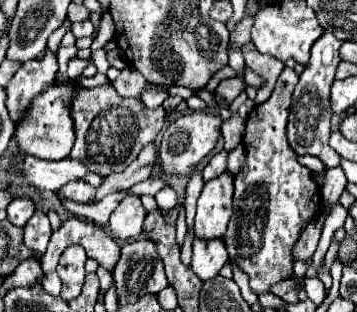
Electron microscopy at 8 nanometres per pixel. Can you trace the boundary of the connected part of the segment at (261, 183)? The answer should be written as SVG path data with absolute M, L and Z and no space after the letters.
M284 68L272 96L248 114L244 134L246 162L234 180L234 212L224 244L230 258L250 276L250 288L256 294L264 294L272 284L290 278L292 248L302 228L306 228L322 206L312 172L298 164L296 154L286 144L286 120L296 84L298 74L292 68Z

